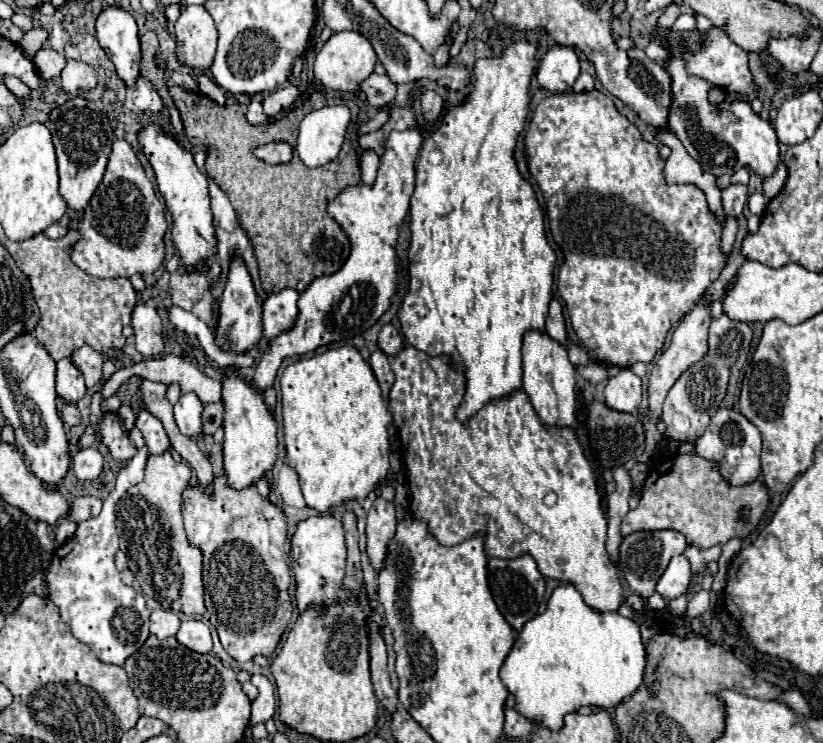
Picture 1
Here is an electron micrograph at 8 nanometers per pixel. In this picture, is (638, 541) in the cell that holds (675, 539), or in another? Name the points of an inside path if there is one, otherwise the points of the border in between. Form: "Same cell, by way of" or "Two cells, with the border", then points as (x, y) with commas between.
Same cell, by way of (665, 536)

